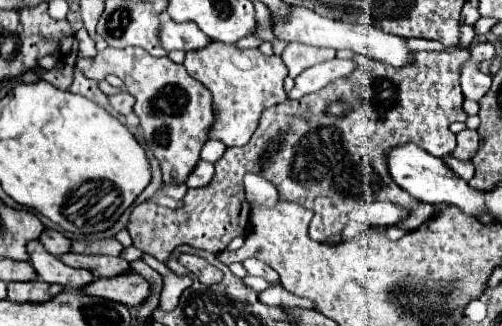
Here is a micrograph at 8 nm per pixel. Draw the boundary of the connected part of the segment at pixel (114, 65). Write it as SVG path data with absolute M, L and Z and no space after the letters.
M107 47L105 51L97 53L93 67L83 71L83 75L95 80L117 75L125 83L127 91L135 97L133 111L141 121L139 125L143 129L143 137L153 149L155 157L161 161L163 181L171 185L185 183L199 161L201 147L209 139L209 129L215 119L209 89L193 79L183 65L173 63L169 57L151 57L141 47Z

